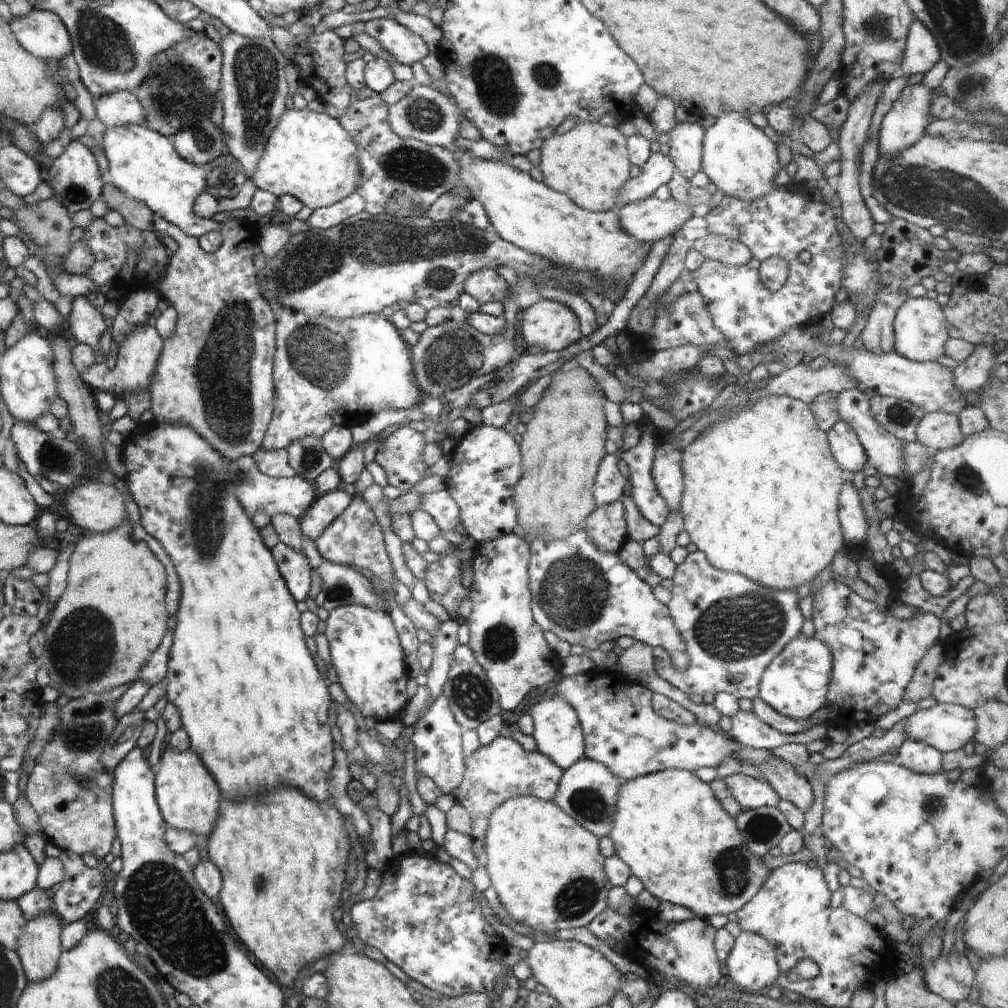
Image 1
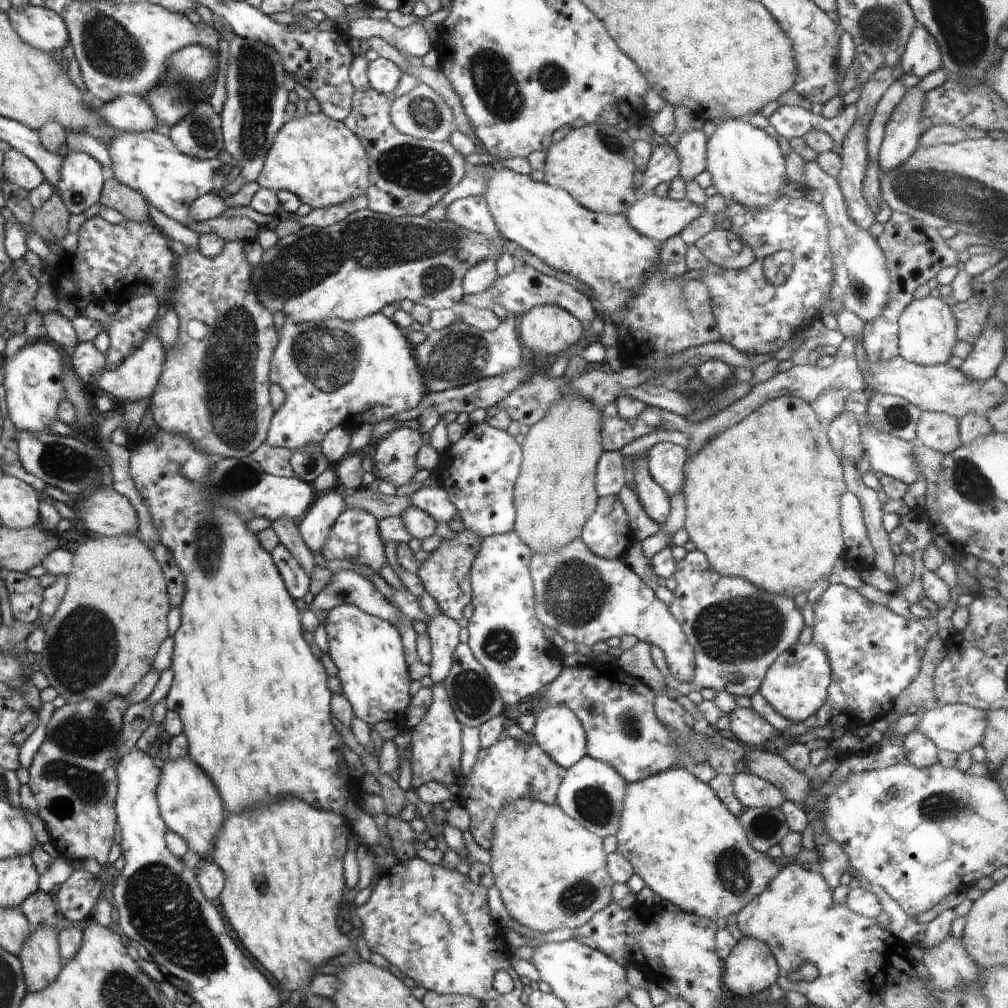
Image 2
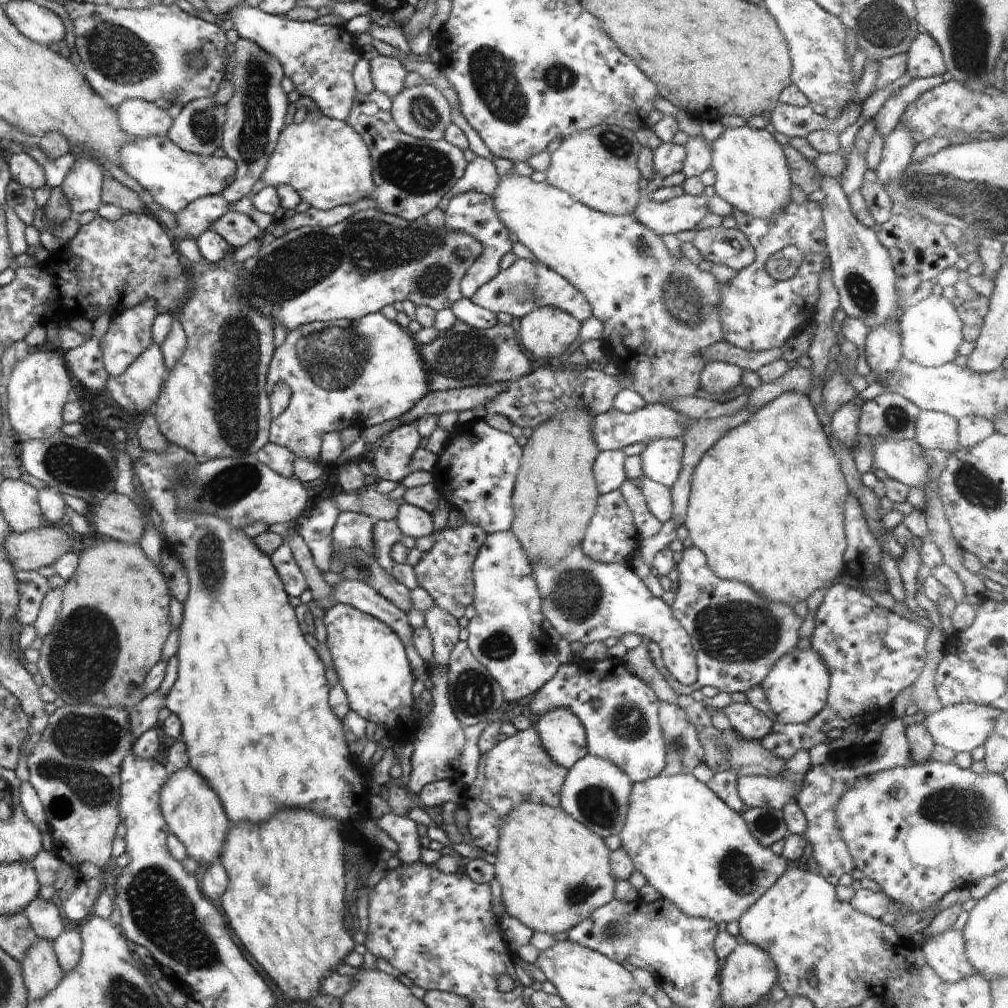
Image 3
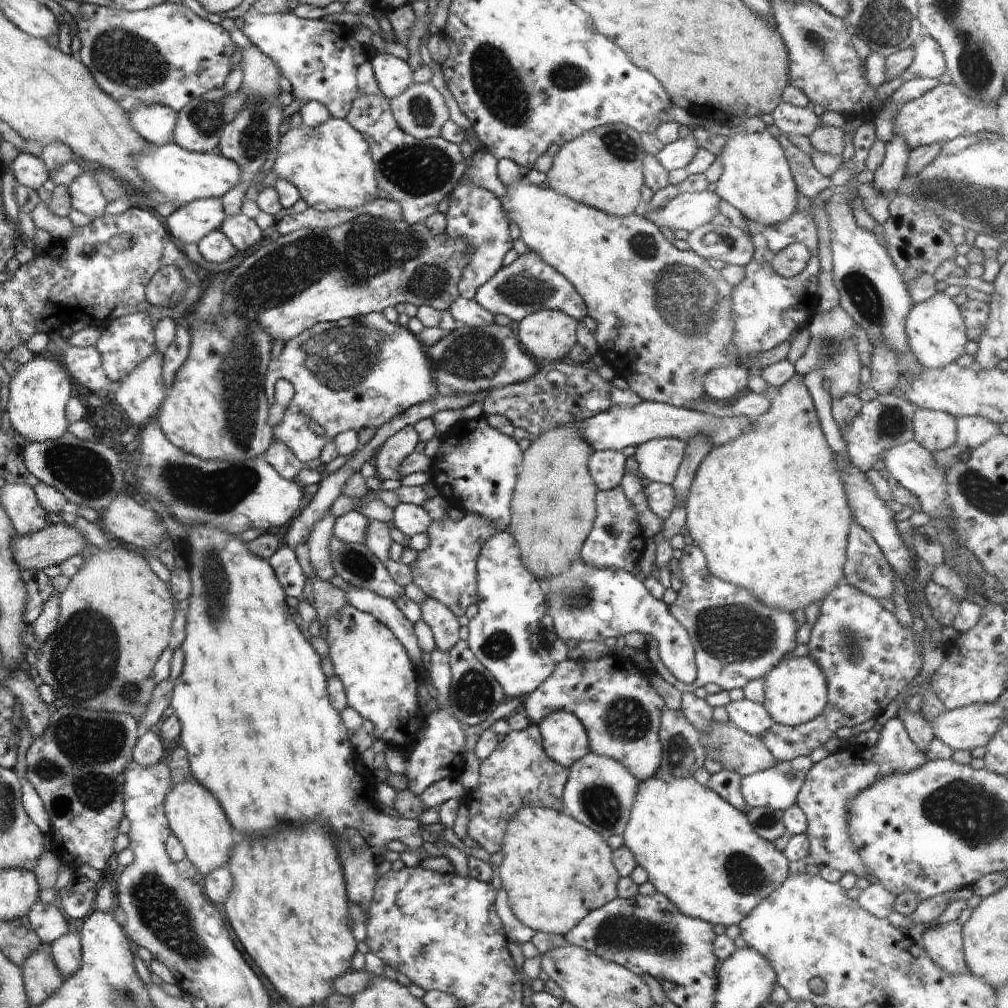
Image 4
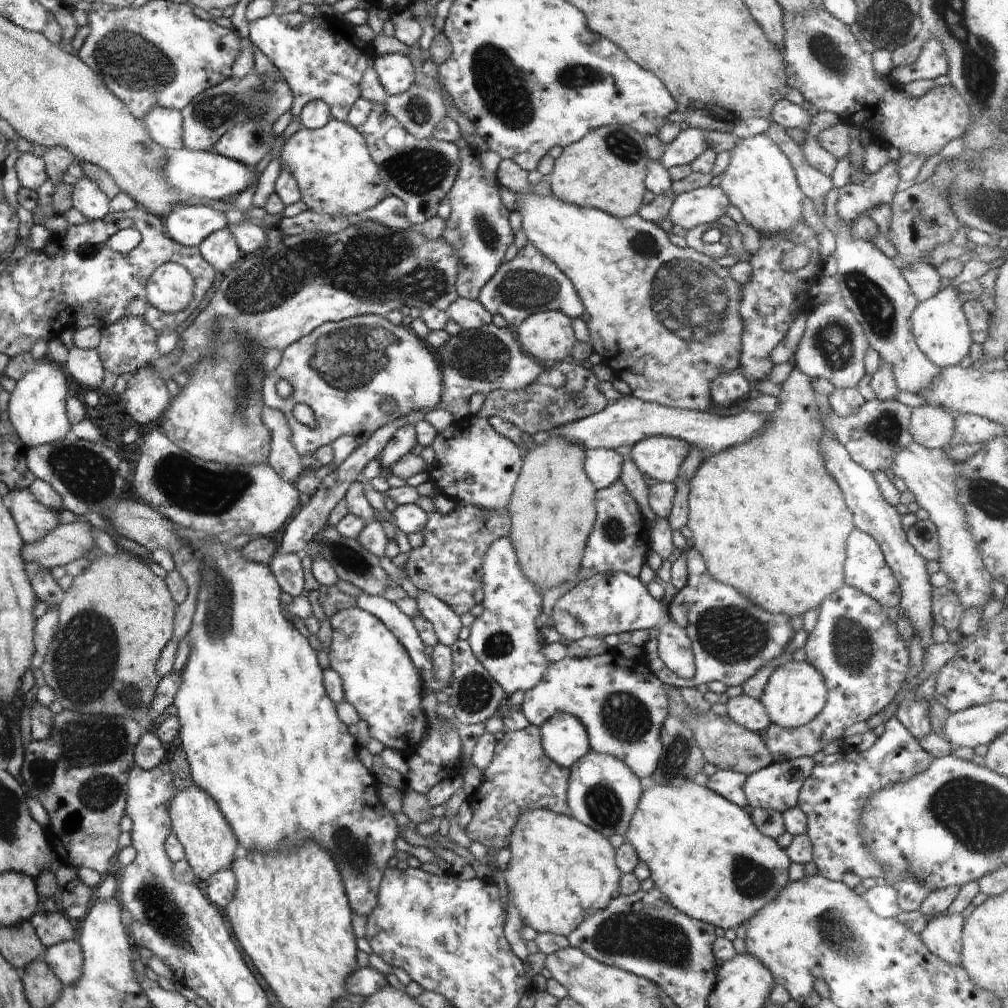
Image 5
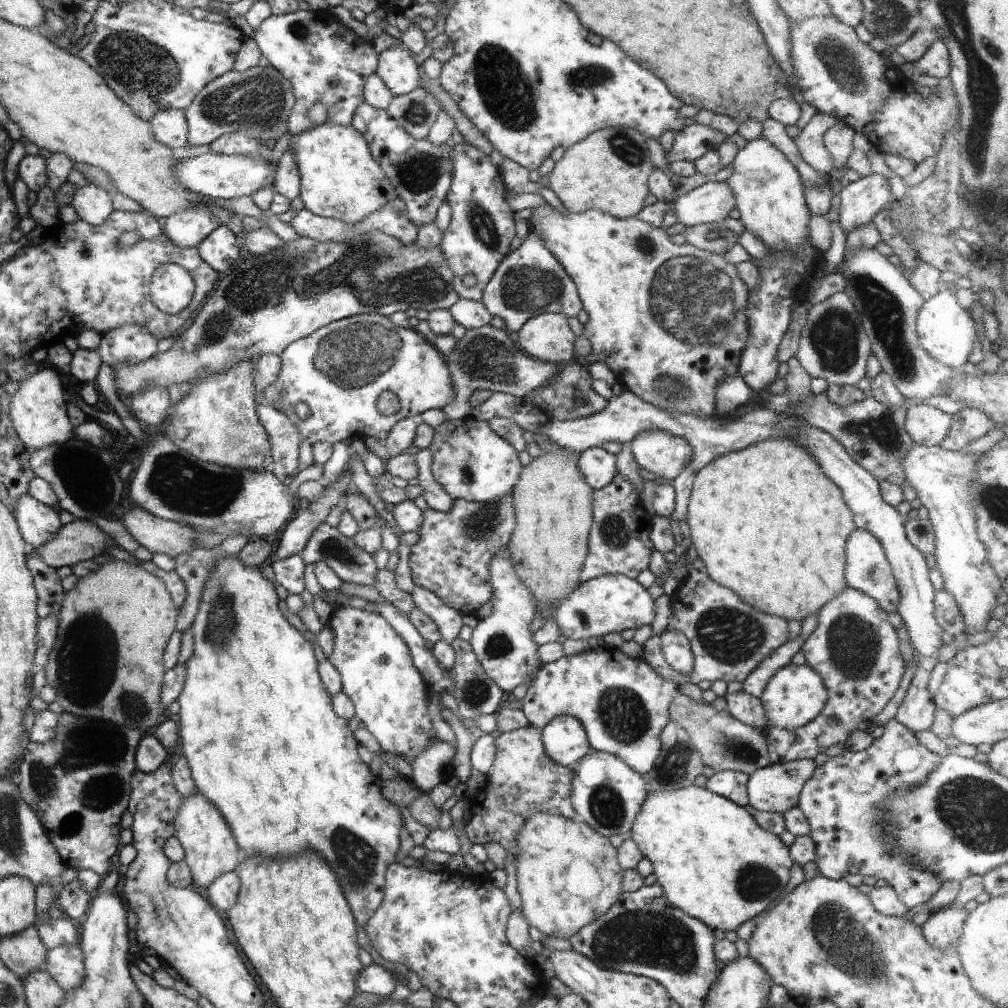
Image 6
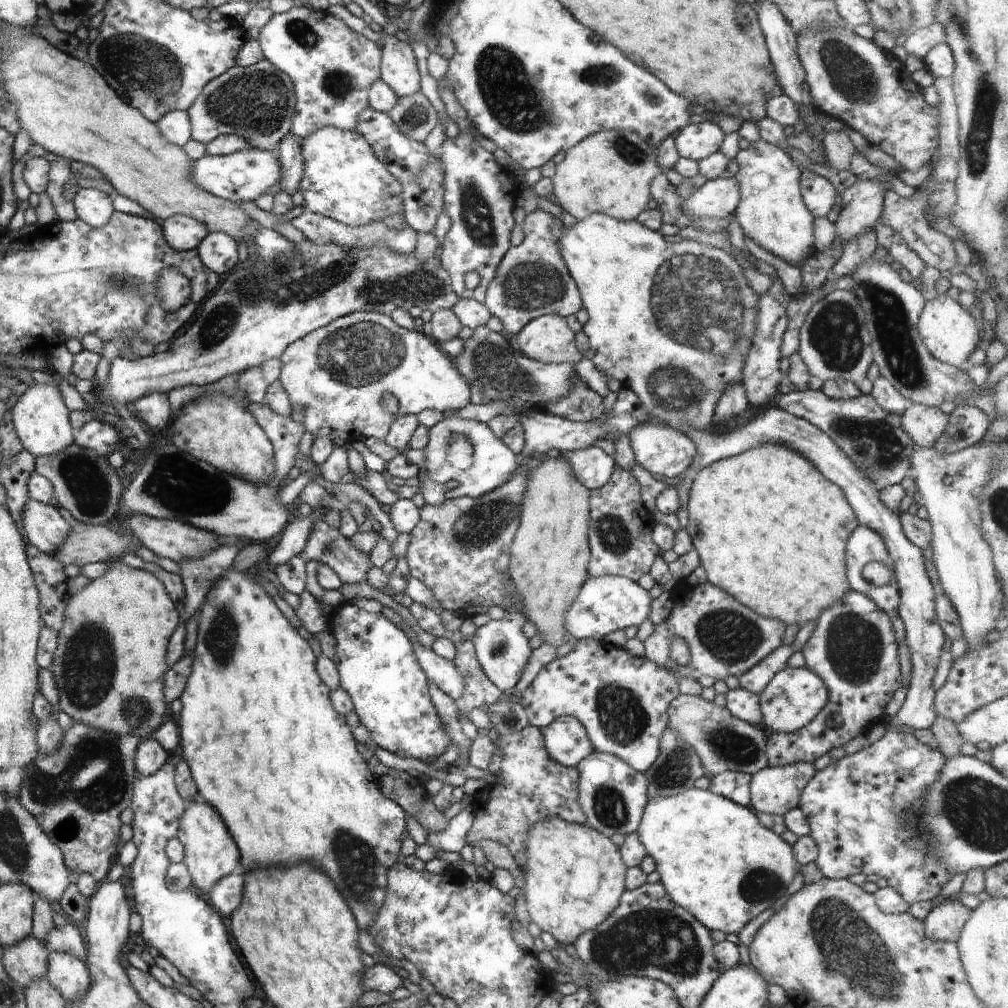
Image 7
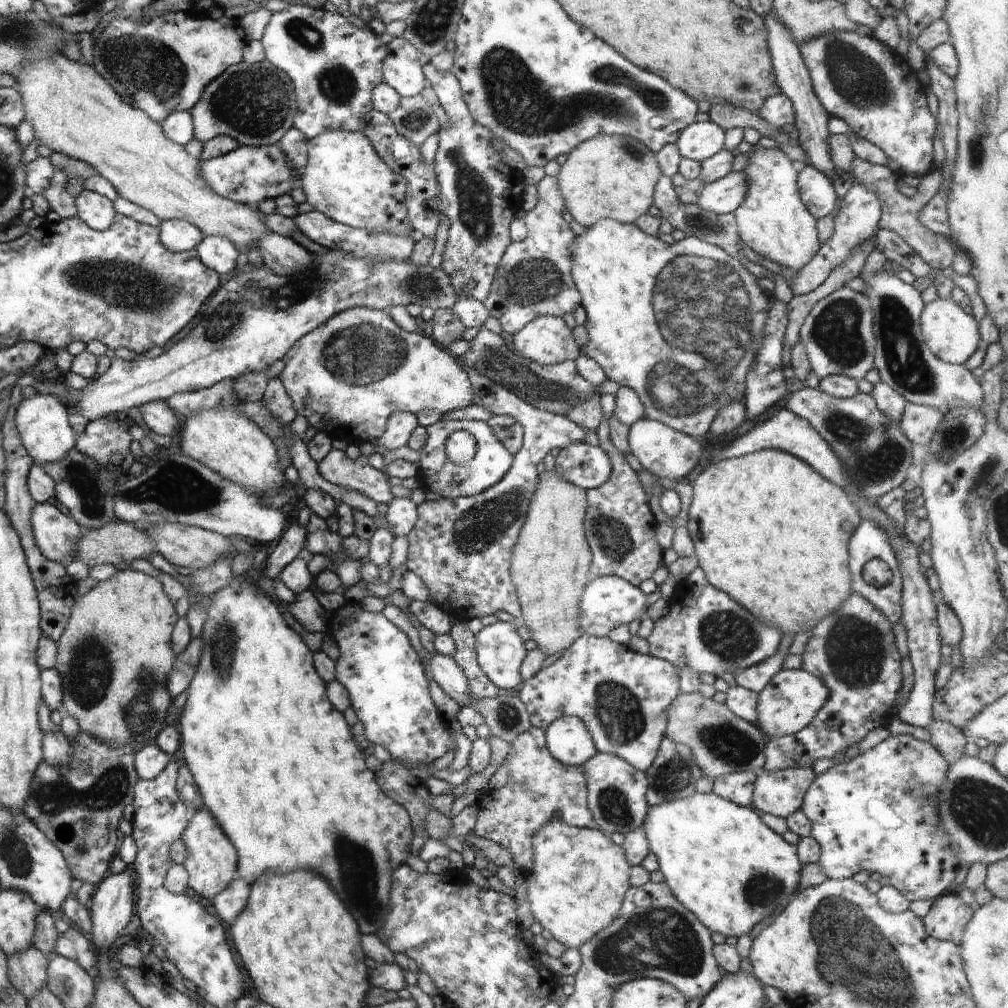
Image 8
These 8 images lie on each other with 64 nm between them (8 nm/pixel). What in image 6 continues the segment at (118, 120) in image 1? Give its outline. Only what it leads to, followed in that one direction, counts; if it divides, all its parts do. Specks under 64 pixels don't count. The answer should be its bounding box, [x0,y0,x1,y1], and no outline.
[149,109,188,149]

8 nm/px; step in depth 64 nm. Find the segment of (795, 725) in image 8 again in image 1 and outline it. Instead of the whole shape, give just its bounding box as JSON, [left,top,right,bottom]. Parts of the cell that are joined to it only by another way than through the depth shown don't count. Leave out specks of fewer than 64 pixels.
[759,636,832,721]

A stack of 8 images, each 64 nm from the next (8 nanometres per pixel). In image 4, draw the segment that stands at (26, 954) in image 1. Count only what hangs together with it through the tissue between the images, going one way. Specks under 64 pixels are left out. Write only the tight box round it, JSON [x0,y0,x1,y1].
[21,944,64,1005]

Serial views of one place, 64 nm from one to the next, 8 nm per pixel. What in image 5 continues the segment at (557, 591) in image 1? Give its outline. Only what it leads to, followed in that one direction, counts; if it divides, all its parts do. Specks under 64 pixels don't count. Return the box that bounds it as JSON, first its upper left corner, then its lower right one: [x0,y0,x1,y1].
[552,573,695,680]

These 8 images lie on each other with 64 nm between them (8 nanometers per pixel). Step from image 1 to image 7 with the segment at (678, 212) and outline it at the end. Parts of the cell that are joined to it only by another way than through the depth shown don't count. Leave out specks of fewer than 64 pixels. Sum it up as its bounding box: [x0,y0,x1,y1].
[681,177,740,219]

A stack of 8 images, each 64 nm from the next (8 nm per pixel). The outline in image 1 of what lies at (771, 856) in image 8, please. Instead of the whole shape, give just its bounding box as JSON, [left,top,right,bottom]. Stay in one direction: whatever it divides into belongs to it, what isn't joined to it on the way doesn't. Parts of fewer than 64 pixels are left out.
[609,769,771,919]

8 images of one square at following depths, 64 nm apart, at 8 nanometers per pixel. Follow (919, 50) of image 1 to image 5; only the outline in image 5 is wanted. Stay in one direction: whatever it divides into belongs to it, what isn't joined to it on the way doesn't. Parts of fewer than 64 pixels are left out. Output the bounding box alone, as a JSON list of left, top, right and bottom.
[890,39,948,84]

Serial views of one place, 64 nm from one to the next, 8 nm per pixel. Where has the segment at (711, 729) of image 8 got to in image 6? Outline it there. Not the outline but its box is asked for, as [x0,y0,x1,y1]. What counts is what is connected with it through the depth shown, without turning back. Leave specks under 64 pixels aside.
[669,692,771,776]

